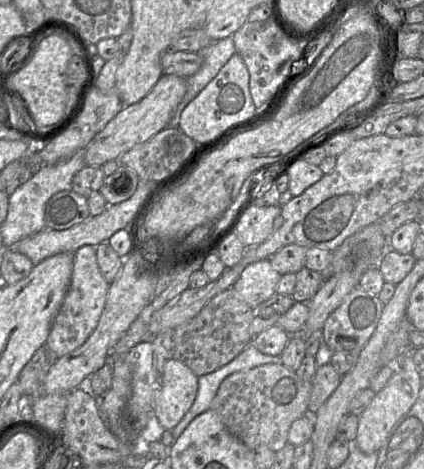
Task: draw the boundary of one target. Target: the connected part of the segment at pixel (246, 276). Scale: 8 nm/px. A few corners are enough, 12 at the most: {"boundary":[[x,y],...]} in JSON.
{"boundary":[[269,259],[249,264],[232,289],[251,308],[276,293]]}

